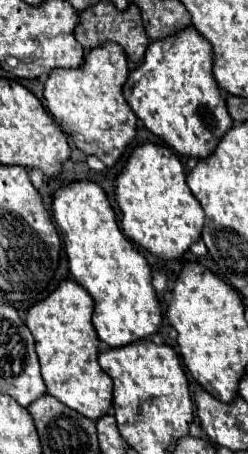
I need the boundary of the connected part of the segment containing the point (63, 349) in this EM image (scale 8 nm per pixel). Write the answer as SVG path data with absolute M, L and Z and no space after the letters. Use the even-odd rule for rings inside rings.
M61 280L59 286L41 302L25 312L25 324L35 338L35 350L41 362L41 376L47 394L55 396L65 406L77 410L89 420L109 412L113 400L113 382L97 362L99 338L91 324L93 298L73 280Z

